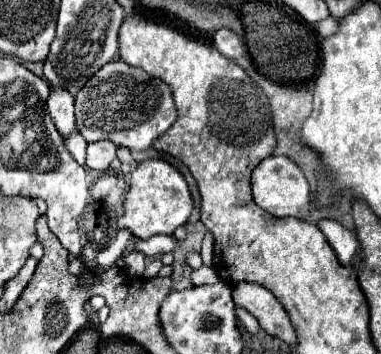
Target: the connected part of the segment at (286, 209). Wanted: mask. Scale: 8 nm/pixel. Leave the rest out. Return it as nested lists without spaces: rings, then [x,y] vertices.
[[[270,156],[264,162],[260,162],[260,166],[252,174],[252,190],[254,190],[254,202],[272,216],[278,218],[292,216],[298,220],[306,220],[306,216],[310,214],[312,206],[310,206],[308,182],[302,170],[286,156]]]

